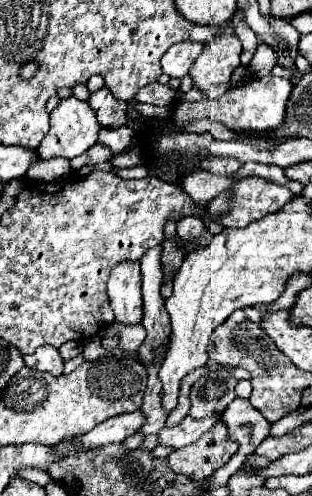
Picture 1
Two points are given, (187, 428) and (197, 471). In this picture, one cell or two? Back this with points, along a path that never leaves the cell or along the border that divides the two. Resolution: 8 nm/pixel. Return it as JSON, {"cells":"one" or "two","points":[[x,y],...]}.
{"cells":"two","points":[[175,450],[195,443],[204,433],[211,430],[212,425],[220,419]]}

